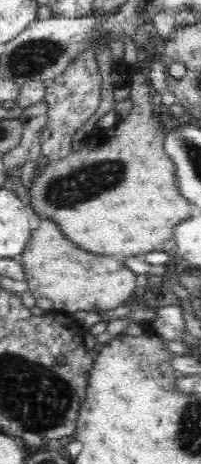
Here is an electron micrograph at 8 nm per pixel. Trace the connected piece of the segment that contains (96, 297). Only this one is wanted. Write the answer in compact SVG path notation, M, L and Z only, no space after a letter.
M41 219L39 226L32 230L30 241L25 247L26 253L20 255L22 265L26 270L26 280L29 290L34 297L49 297L55 305L54 311L66 315L78 316L88 311L102 311L114 309L123 304L139 290L136 275L121 259L113 256L96 255L95 253L79 249L73 241L67 241L61 228L53 220Z

